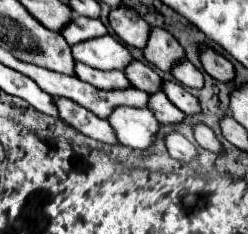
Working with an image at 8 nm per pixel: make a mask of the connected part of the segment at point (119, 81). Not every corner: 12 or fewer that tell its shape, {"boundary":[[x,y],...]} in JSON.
{"boundary":[[76,62],[76,76],[100,90],[132,86],[120,70]]}

